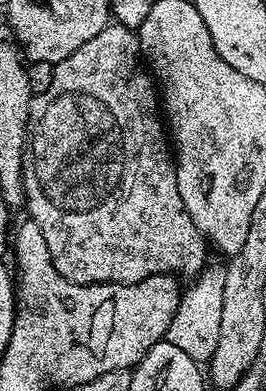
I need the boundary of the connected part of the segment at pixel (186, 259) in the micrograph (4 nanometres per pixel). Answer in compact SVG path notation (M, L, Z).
M111 25L104 28L92 41L84 41L76 53L64 57L64 61L54 64L54 80L44 93L34 96L30 105L30 133L26 148L26 168L22 171L24 189L26 190L25 208L30 209L33 226L44 233L44 241L48 241L48 253L52 253L52 265L64 277L73 283L139 283L153 275L172 275L197 277L202 268L207 266L206 238L196 229L192 217L188 217L188 209L184 209L184 201L180 197L178 169L171 144L168 142L168 131L160 114L160 92L152 78L151 72L144 66L142 46L138 43L137 34L131 28Z

